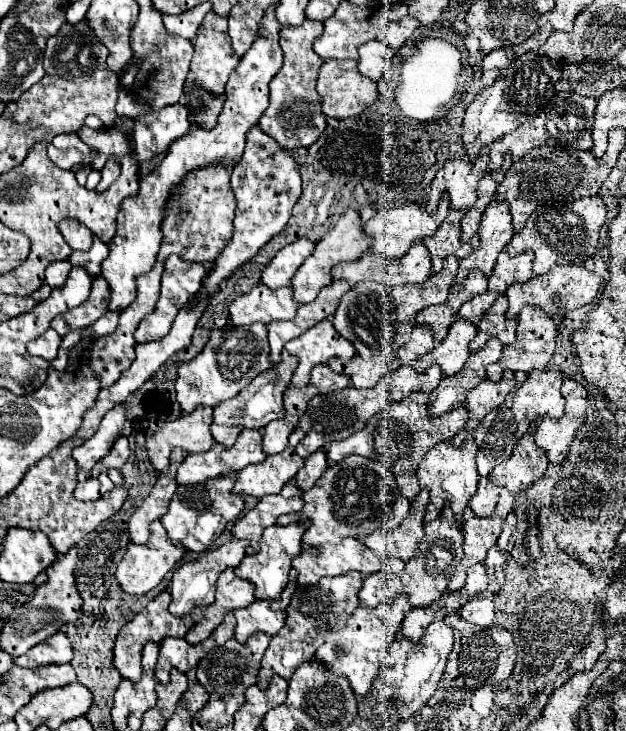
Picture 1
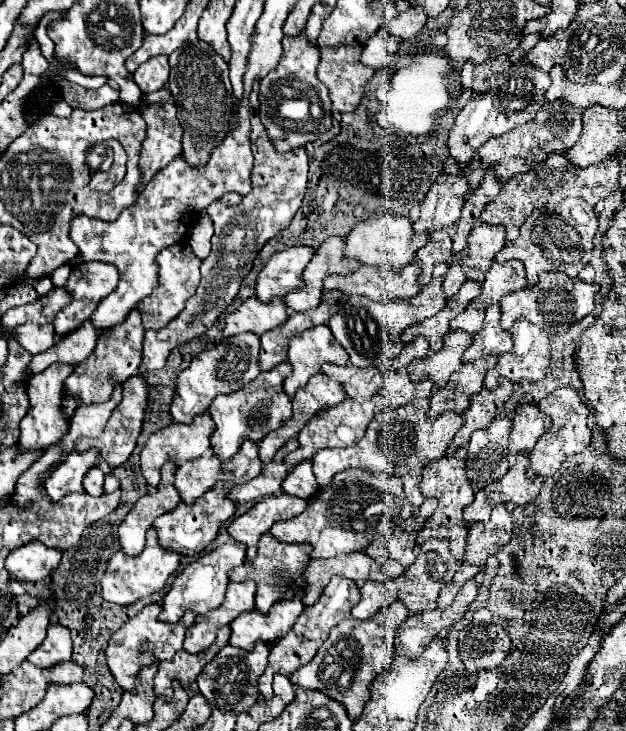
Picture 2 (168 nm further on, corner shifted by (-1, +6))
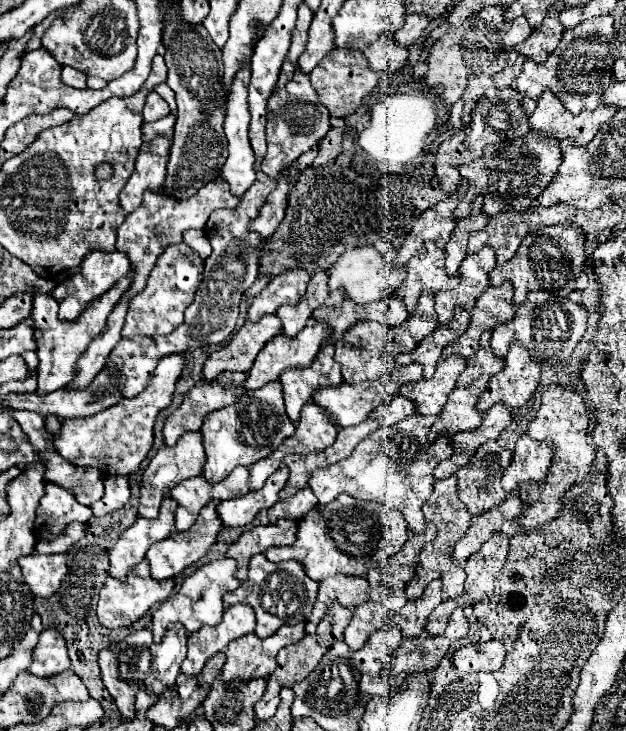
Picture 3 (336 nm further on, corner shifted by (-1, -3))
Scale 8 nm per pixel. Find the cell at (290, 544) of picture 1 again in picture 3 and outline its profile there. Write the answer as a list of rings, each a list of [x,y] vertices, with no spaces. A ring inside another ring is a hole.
[[[260,554],[250,560],[248,578],[240,584],[240,588],[236,592],[228,592],[228,596],[224,596],[224,604],[226,606],[230,606],[230,604],[252,606],[252,610],[256,612],[254,634],[258,638],[268,638],[280,626],[306,622],[312,612],[312,606],[316,602],[316,592],[318,592],[318,584],[306,576],[304,568],[300,568],[300,564],[296,564],[296,560],[272,564],[264,558],[264,554]]]

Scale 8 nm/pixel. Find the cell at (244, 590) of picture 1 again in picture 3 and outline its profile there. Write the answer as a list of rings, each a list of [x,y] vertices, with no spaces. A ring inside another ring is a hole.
[[[236,604],[226,608],[224,620],[200,632],[188,636],[188,656],[182,662],[182,672],[186,676],[196,676],[202,672],[208,658],[222,652],[232,640],[254,632],[254,612],[246,604]]]

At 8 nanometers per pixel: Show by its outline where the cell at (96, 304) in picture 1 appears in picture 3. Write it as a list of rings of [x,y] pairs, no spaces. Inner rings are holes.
[[[90,252],[84,262],[80,264],[80,270],[72,276],[68,276],[64,282],[60,282],[50,294],[56,298],[56,302],[60,304],[60,312],[58,318],[64,322],[76,320],[80,316],[80,312],[84,312],[84,308],[96,300],[98,296],[102,296],[104,292],[108,292],[126,272],[130,270],[130,260],[124,252]]]

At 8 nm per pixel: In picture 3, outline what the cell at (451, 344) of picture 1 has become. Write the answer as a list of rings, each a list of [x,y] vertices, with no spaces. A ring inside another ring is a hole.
[[[458,356],[440,360],[430,380],[418,380],[418,382],[404,384],[400,388],[400,396],[410,398],[416,406],[416,412],[422,416],[440,414],[446,404],[448,394],[454,390],[454,384],[458,376],[464,372],[464,368],[466,368],[466,360],[460,360]]]

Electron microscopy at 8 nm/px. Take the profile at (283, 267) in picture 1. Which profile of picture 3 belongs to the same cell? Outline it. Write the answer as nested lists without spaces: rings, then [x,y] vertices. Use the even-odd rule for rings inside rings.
[[[292,270],[276,276],[250,304],[248,320],[258,322],[266,314],[274,314],[284,304],[298,304],[306,294],[310,276],[304,270]]]

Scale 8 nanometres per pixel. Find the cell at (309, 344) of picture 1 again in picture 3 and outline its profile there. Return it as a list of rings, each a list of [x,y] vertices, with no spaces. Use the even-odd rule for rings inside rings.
[[[328,344],[318,356],[316,356],[316,362],[312,368],[306,368],[304,372],[300,370],[288,370],[280,376],[280,382],[282,382],[282,392],[284,392],[284,400],[286,400],[286,414],[288,418],[296,424],[300,420],[300,410],[302,406],[312,398],[314,390],[320,388],[320,386],[334,386],[334,384],[340,384],[342,382],[342,374],[340,374],[340,366],[334,362],[334,348],[332,344]]]

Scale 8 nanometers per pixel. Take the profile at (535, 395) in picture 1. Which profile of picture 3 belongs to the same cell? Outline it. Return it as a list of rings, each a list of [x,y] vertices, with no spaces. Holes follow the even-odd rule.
[[[526,434],[516,442],[512,464],[502,476],[502,488],[510,494],[522,482],[544,482],[550,468],[550,444],[536,442]]]

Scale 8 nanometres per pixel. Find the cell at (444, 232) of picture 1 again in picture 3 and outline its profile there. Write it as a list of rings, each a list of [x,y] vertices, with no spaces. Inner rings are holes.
[[[426,244],[426,254],[414,256],[406,266],[408,276],[404,278],[402,286],[394,292],[396,298],[404,300],[408,314],[412,316],[414,306],[424,290],[440,292],[452,290],[458,286],[460,278],[450,278],[444,270],[444,250],[436,248],[434,244]]]

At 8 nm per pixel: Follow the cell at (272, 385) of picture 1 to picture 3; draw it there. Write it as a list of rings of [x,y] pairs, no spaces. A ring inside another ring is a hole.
[[[270,382],[264,388],[252,392],[250,398],[242,396],[242,406],[232,404],[208,414],[204,418],[200,434],[206,450],[204,478],[210,484],[224,480],[236,466],[252,466],[254,462],[270,456],[288,436],[294,434],[294,424],[284,412],[282,384]]]

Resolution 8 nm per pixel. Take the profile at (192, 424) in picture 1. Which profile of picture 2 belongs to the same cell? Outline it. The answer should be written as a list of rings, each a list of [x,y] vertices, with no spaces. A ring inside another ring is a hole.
[[[208,413],[196,415],[192,423],[170,423],[170,427],[164,427],[160,431],[154,431],[150,439],[146,441],[142,453],[140,453],[140,465],[142,465],[142,475],[146,477],[148,485],[158,487],[160,483],[160,469],[166,459],[172,459],[176,465],[186,463],[190,459],[202,457],[210,451],[210,435],[214,431],[214,421]]]

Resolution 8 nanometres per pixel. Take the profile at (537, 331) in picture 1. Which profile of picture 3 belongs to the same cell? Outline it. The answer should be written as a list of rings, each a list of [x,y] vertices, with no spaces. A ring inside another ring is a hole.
[[[512,344],[506,354],[504,370],[490,378],[486,392],[478,400],[478,410],[486,412],[492,404],[502,402],[508,408],[526,406],[540,384],[540,366],[530,360],[528,350]]]

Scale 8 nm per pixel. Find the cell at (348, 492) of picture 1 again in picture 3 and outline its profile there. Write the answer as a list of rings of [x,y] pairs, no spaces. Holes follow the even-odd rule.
[[[340,494],[334,502],[316,506],[312,512],[308,512],[308,516],[304,516],[304,520],[300,520],[296,544],[284,548],[268,548],[264,556],[276,564],[284,560],[298,560],[312,580],[322,582],[332,574],[366,576],[370,570],[398,554],[406,540],[408,528],[400,512],[390,512],[382,504]]]

